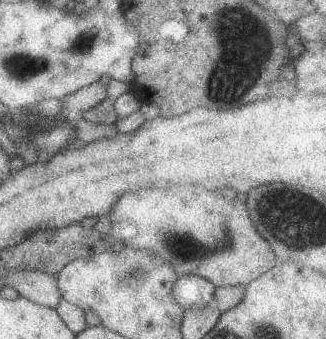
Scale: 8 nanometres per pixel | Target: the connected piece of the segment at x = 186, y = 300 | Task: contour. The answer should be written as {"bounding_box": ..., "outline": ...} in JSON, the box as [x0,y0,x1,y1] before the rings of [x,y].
{"bounding_box":[173,275,216,309],"outline":[[[182,275],[173,288],[174,298],[185,309],[204,308],[213,303],[216,287],[207,278],[198,275]]]}

